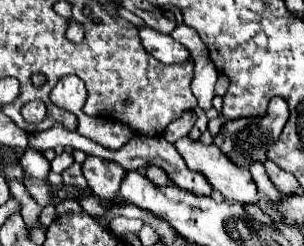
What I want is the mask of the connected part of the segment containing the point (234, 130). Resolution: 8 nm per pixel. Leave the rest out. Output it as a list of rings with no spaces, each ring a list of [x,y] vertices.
[[[280,97],[270,100],[265,116],[261,118],[237,118],[227,120],[219,134],[213,136],[213,144],[239,168],[249,168],[253,162],[265,162],[267,160],[267,146],[273,146],[277,138],[283,132],[283,126],[287,122],[287,104]]]

